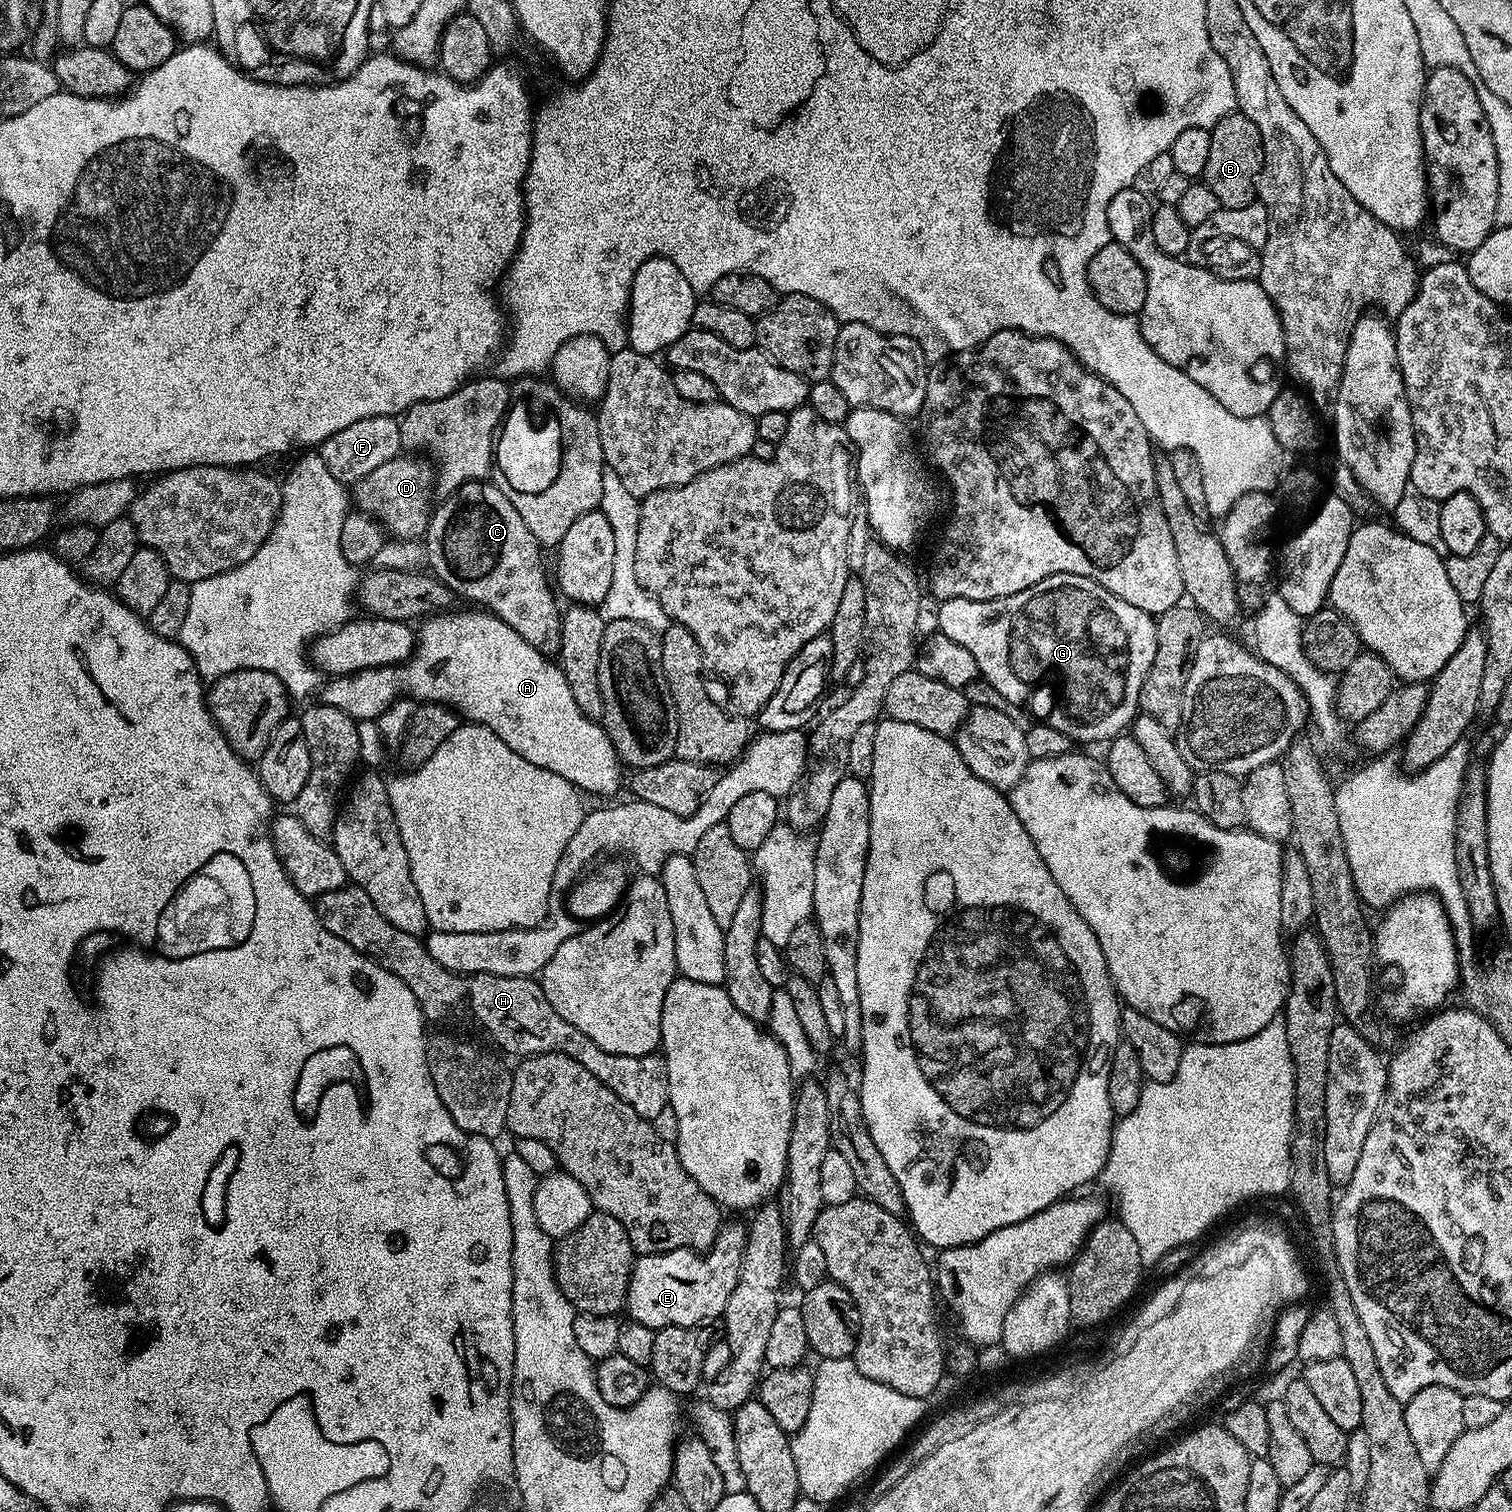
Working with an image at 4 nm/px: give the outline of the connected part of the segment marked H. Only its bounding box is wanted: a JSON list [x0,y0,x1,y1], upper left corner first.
[466,974,670,1120]

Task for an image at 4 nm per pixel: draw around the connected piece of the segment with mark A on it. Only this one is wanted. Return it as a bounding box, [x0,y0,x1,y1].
[319,610,622,796]

